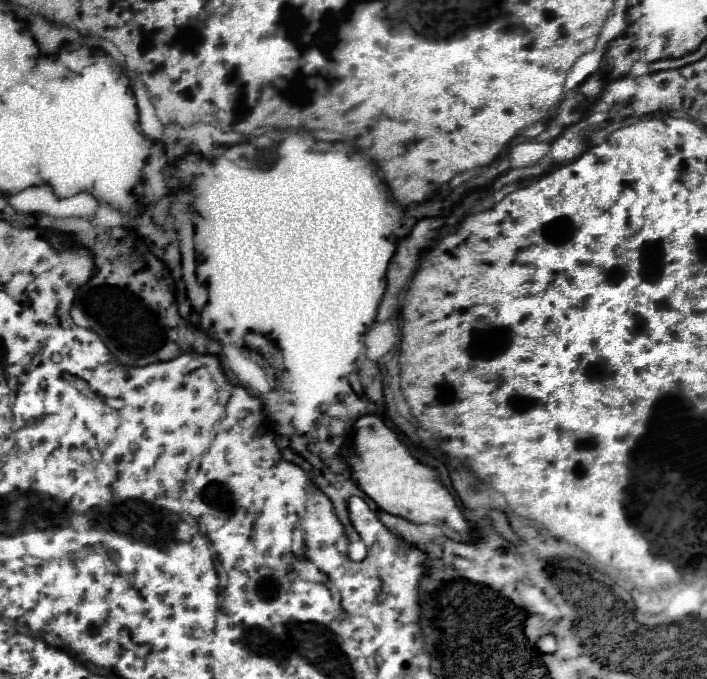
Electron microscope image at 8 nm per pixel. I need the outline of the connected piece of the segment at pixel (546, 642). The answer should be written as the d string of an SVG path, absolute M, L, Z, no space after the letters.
M545 634L545 636L541 636L541 638L537 640L537 648L539 648L541 652L547 652L547 654L555 652L555 648L557 648L557 640L555 640L555 636L553 636L553 634Z

